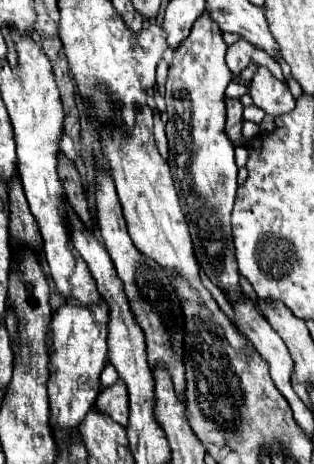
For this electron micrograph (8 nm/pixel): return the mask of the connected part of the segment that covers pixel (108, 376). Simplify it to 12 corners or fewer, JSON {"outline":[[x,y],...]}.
{"outline":[[113,364],[105,366],[101,372],[101,386],[117,384],[119,374]]}

